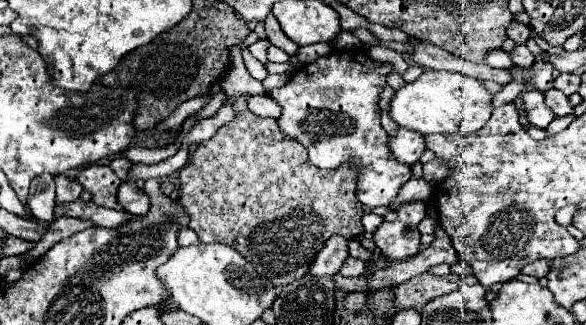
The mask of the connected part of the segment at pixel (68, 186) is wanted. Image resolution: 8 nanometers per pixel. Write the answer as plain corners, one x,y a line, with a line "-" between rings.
55,175
55,185
57,185
57,203
67,203
67,201
77,201
83,187
67,175

